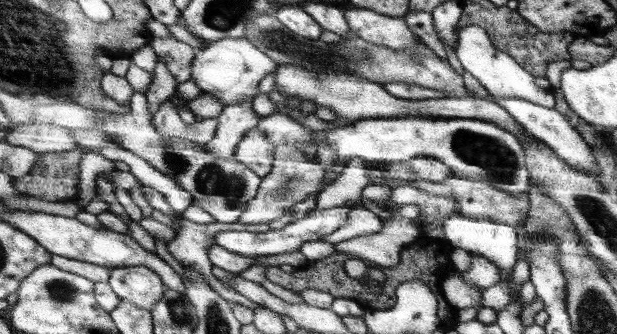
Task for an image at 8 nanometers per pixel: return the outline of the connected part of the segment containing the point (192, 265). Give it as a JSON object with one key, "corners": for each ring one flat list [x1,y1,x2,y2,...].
{"corners":[[182,218,182,228,180,234,176,233,176,238,172,242,168,242,168,249,173,254,174,257,182,264,182,266,188,269,199,270,203,277,207,280,207,283,215,290,218,294,222,295,222,298,225,298,231,304,237,302,242,304,245,307,254,309,258,307,258,303,242,296,242,294,237,293,234,289,226,288,222,282,217,279,217,276,214,276,212,272,213,264,209,259,209,248,215,245,215,236,220,232,226,231,249,231,251,233,261,233,268,232,270,230,269,223,260,223,260,224,244,224,239,220,234,222,210,222,210,224,200,224,199,222,194,222,188,218]]}

